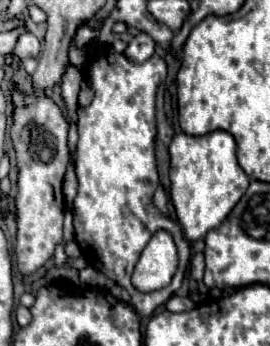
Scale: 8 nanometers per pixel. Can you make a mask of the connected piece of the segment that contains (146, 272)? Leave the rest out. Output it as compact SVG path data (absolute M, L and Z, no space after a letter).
M161 230L145 246L145 252L141 254L141 260L137 262L135 272L131 276L131 282L139 292L161 290L171 282L177 264L179 256L173 236Z

